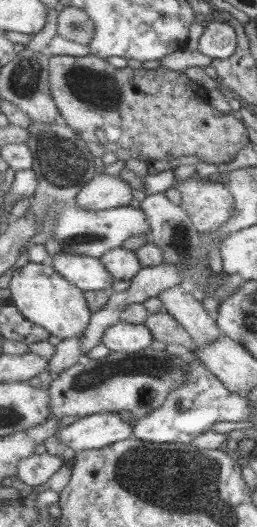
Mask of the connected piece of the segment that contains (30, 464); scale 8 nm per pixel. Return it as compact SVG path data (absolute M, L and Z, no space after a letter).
M49 452L33 454L18 461L18 479L30 486L39 486L47 483L53 473L57 473L66 463L60 456L51 455Z

